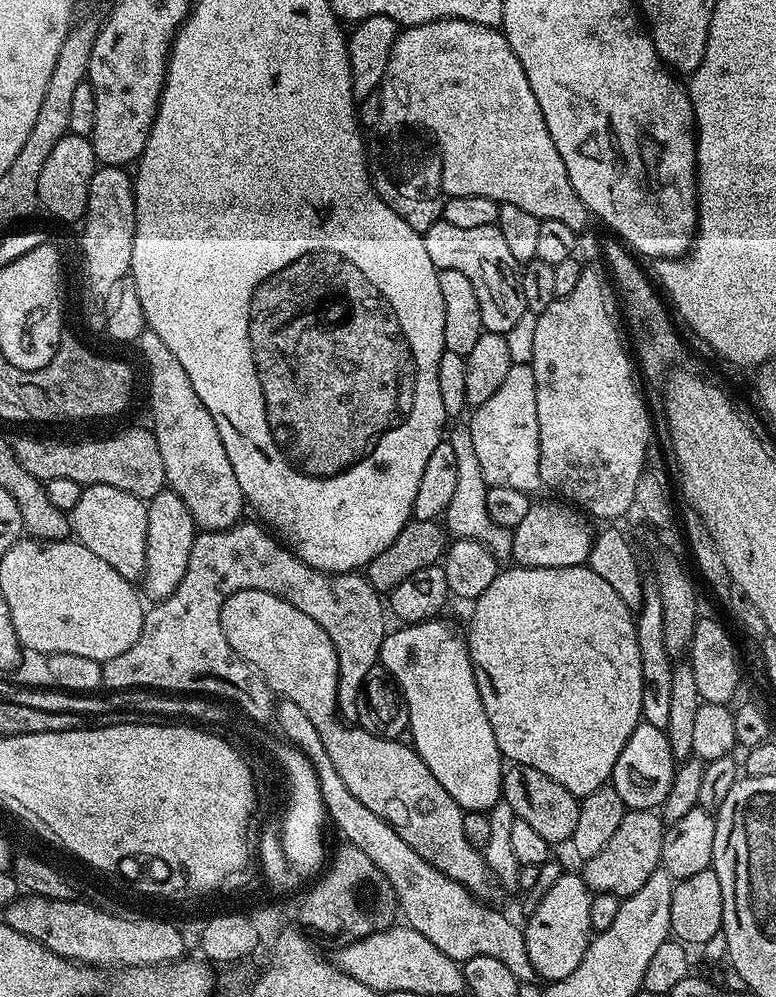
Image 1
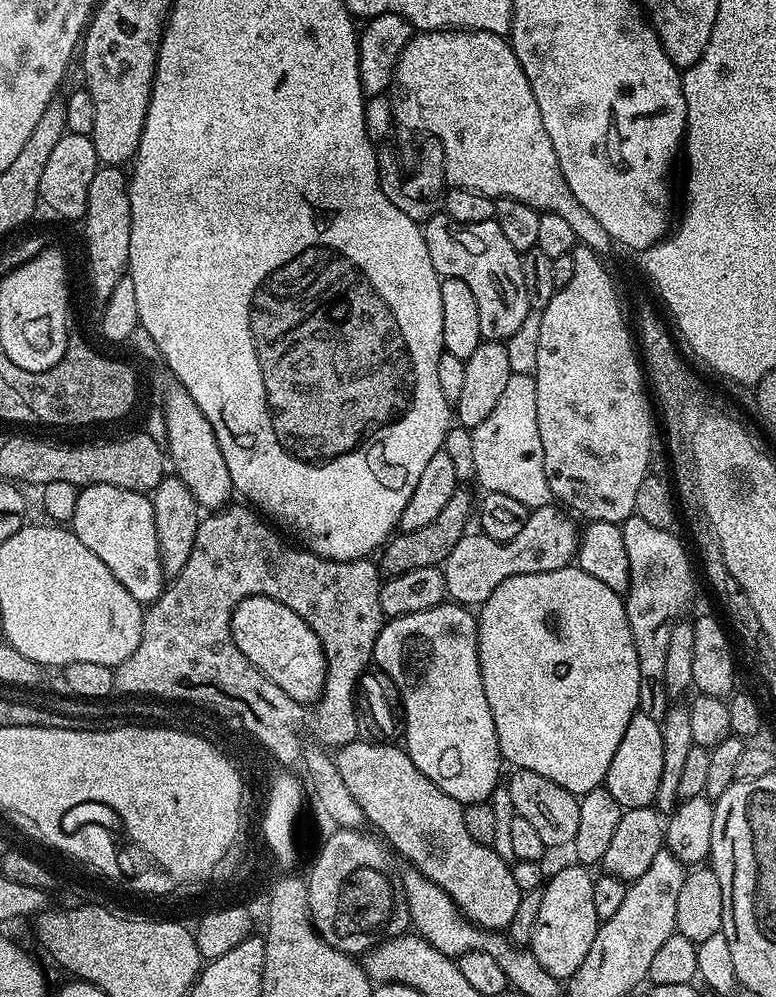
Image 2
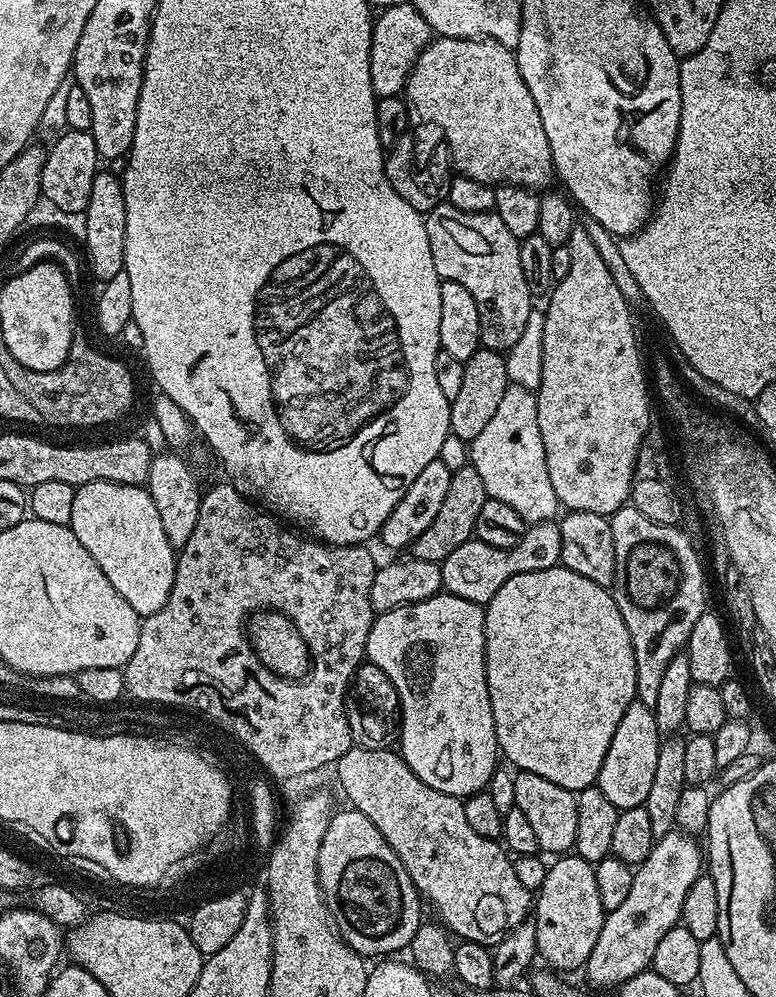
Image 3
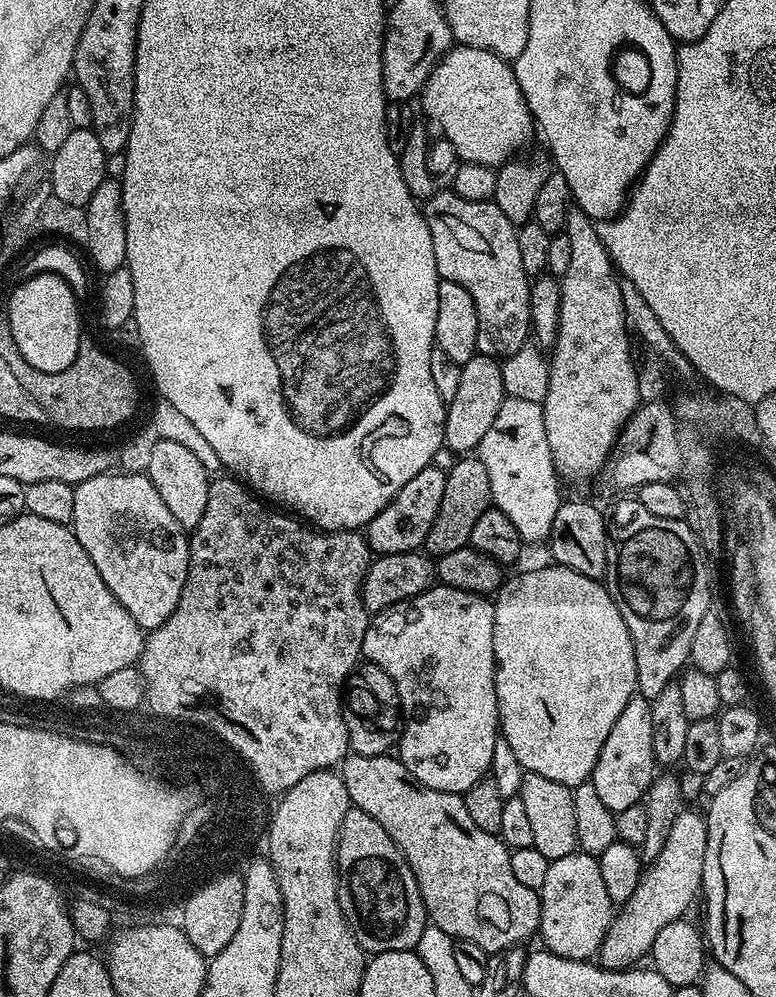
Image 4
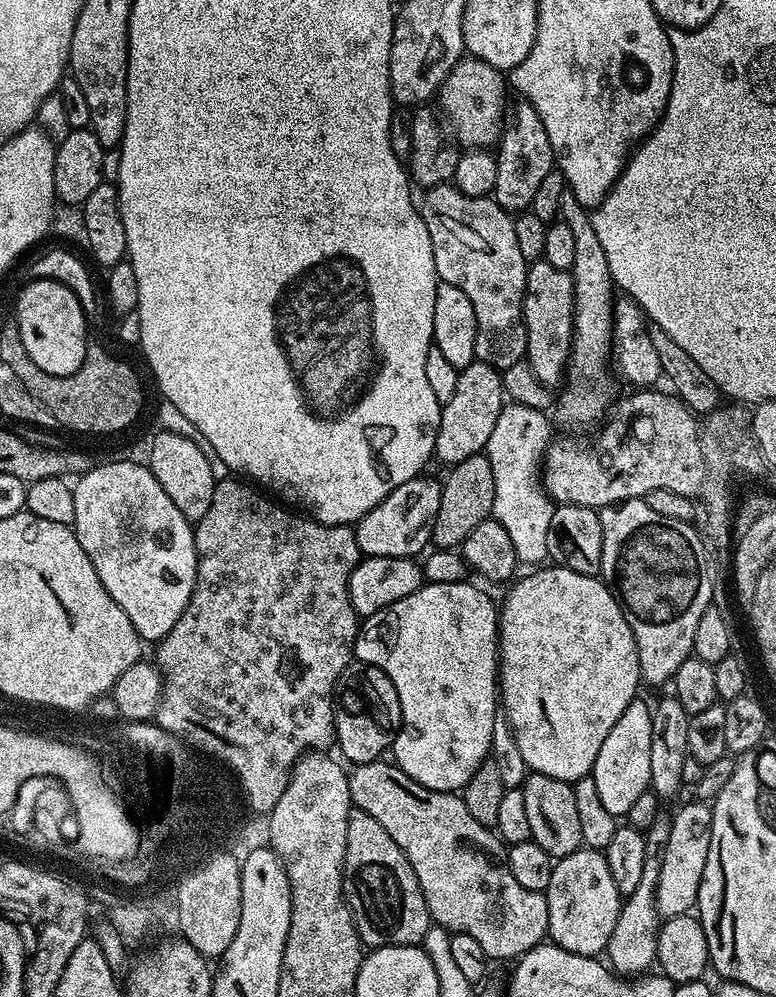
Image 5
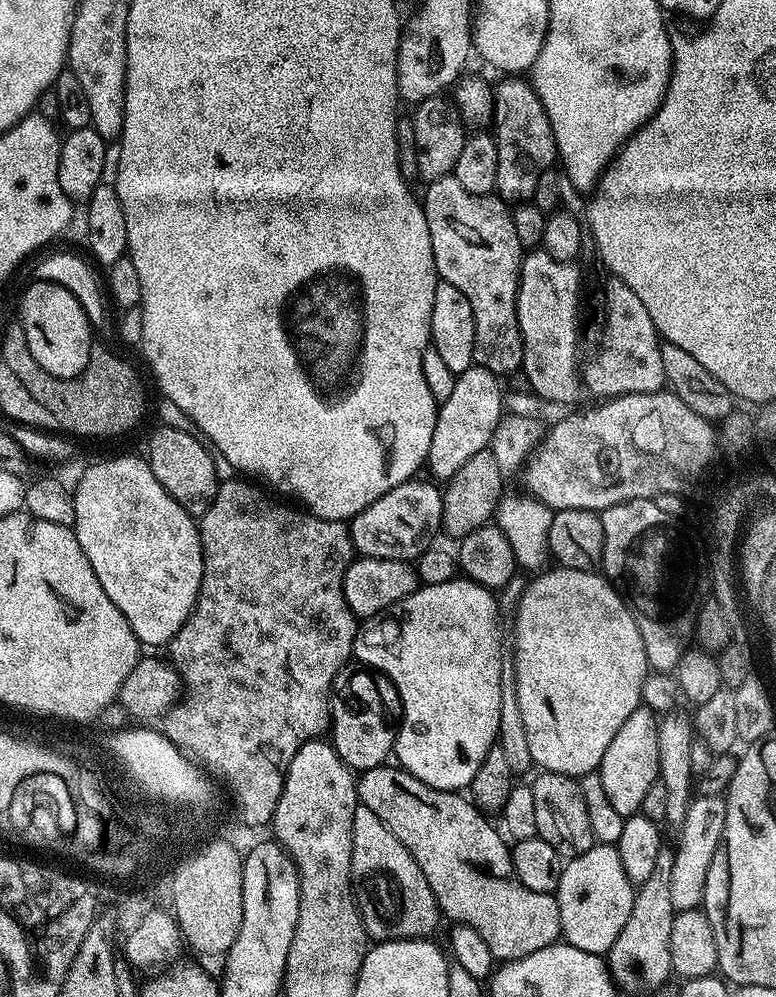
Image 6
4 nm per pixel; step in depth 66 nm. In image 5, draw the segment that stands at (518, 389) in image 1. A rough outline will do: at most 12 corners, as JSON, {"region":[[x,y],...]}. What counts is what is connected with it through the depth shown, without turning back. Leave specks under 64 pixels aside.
{"region":[[505,403],[486,449],[491,519],[521,565],[549,559],[543,411]]}

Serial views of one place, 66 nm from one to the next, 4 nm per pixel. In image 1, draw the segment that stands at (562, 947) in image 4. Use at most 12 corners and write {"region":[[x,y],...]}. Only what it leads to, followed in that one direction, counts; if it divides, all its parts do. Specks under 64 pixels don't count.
{"region":[[564,874],[523,925],[541,981],[570,978],[594,935],[593,893]]}

